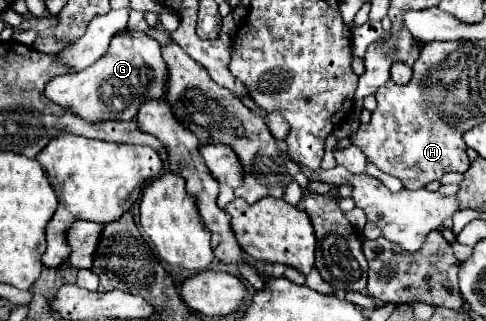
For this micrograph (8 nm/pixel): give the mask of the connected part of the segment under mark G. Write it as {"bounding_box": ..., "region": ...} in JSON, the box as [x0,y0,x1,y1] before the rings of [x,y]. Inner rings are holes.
{"bounding_box":[45,31,169,121],"region":[[[123,31],[111,39],[109,51],[91,67],[53,77],[45,95],[87,121],[133,119],[143,99],[161,99],[169,81],[169,69],[159,53],[159,43],[141,31]]]}

